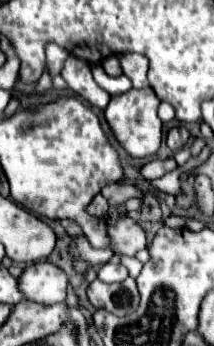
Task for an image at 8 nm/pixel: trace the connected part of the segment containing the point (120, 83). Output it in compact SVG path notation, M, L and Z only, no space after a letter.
M92 65L92 73L94 73L94 81L102 89L106 89L110 95L122 95L122 93L126 93L132 87L132 83L130 83L130 79L126 75L110 77L110 75L104 73L102 65Z

